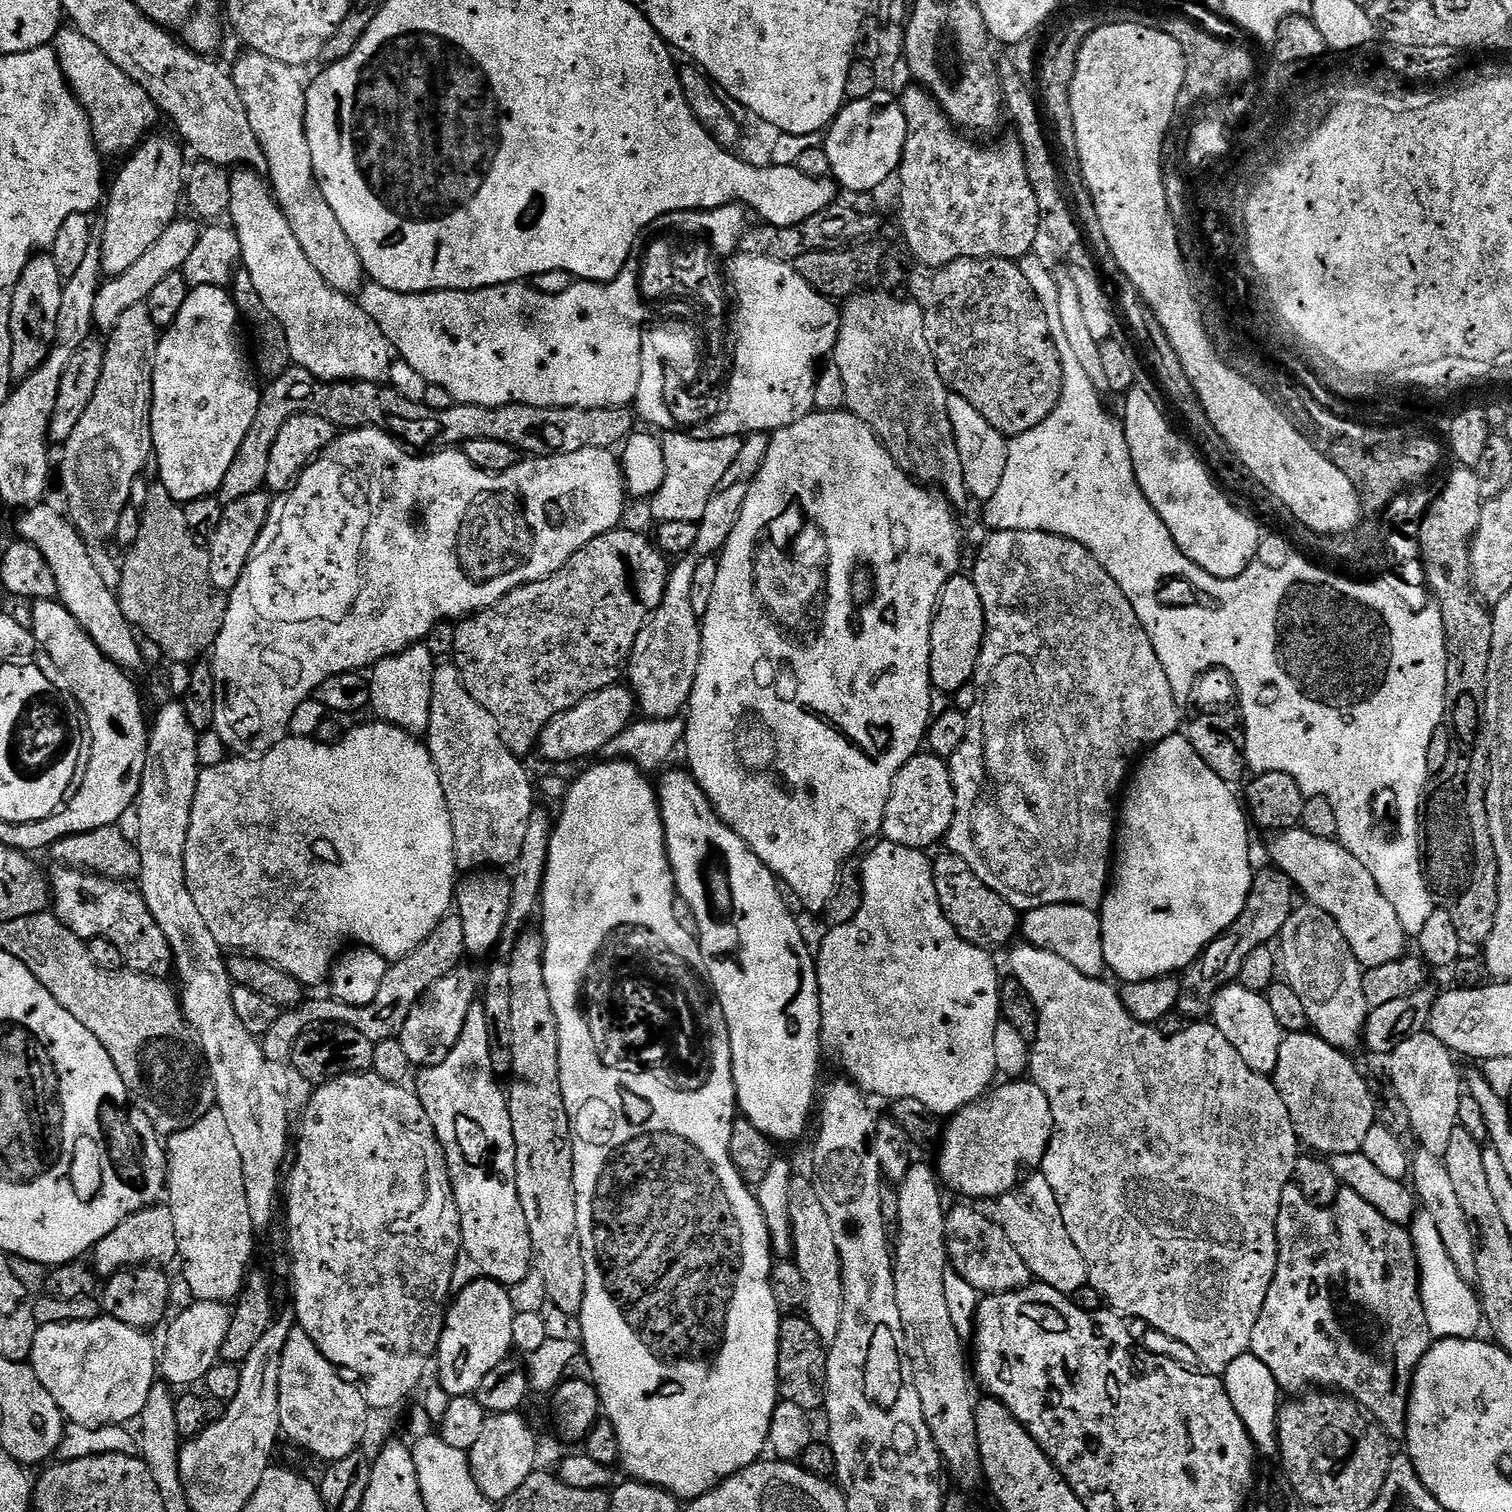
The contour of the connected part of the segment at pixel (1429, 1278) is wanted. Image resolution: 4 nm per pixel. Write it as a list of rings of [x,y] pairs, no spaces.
[[[1420,1214],[1410,1225],[1412,1245],[1416,1251],[1416,1266],[1420,1270],[1420,1300],[1426,1310],[1428,1325],[1433,1337],[1445,1340],[1470,1340],[1481,1335],[1482,1301],[1473,1285],[1464,1280],[1450,1262],[1446,1246],[1442,1246],[1442,1234],[1438,1234],[1436,1219],[1430,1214]]]

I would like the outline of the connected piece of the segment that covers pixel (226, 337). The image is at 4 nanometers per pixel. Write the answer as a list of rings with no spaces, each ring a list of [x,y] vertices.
[[[198,286],[189,291],[182,310],[178,310],[178,316],[174,318],[174,322],[160,338],[152,375],[152,451],[154,464],[160,467],[159,483],[164,484],[166,490],[170,490],[170,498],[181,506],[205,496],[215,497],[219,493],[222,478],[226,478],[226,470],[230,470],[230,462],[234,462],[234,454],[238,454],[238,446],[242,446],[242,438],[246,438],[246,434],[250,430],[250,422],[254,422],[254,414],[258,414],[262,388],[261,385],[256,385],[258,376],[254,371],[254,364],[250,359],[245,337],[244,340],[240,337],[240,328],[242,329],[242,317],[236,308],[236,303],[232,300],[229,289],[227,287]]]

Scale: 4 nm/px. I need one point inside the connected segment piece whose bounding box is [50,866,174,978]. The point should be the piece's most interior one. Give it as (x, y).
(91, 905)

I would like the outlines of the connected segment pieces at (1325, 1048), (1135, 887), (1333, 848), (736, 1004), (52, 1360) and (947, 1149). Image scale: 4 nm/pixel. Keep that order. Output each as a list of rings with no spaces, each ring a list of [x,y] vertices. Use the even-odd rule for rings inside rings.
[[[1305,1032],[1285,1035],[1274,1073],[1276,1089],[1280,1092],[1282,1102],[1286,1102],[1286,1110],[1290,1110],[1297,1137],[1305,1149],[1313,1148],[1308,1150],[1328,1158],[1361,1151],[1366,1142],[1366,1134],[1370,1134],[1373,1124],[1378,1120],[1378,1104],[1374,1092],[1368,1089],[1363,1074],[1344,1057],[1347,1055],[1341,1049],[1326,1043],[1321,1036]]]
[[[1187,735],[1166,738],[1139,761],[1122,796],[1114,871],[1104,903],[1098,909],[1104,962],[1121,976],[1121,981],[1137,984],[1183,973],[1243,914],[1254,875],[1254,867],[1248,861],[1250,820],[1232,792],[1235,791],[1230,785],[1206,766]]]
[[[1304,826],[1286,828],[1273,836],[1276,837],[1272,840],[1271,863],[1292,877],[1311,907],[1326,910],[1326,914],[1338,922],[1346,942],[1350,942],[1350,950],[1354,950],[1365,969],[1377,968],[1405,955],[1406,937],[1394,906],[1390,906],[1386,894],[1382,894],[1376,885],[1370,870],[1366,870],[1366,866],[1362,866],[1362,862],[1358,862],[1343,844],[1335,839],[1315,836]]]
[[[683,771],[666,773],[660,784],[658,780],[660,816],[664,819],[665,843],[676,878],[676,891],[679,899],[688,903],[696,918],[694,932],[709,968],[713,990],[722,1010],[728,1011],[732,1045],[735,1047],[733,1074],[736,1103],[743,1119],[754,1122],[774,1142],[796,1140],[807,1130],[808,1115],[812,1107],[813,1112],[817,1107],[818,1093],[822,1088],[822,1010],[816,958],[813,949],[808,949],[804,932],[796,925],[784,901],[781,881],[717,814],[691,771]]]
[[[101,1318],[98,1320],[87,1320],[86,1322],[70,1322],[69,1324],[41,1324],[37,1327],[36,1337],[34,1338],[34,1346],[32,1347],[32,1355],[30,1357],[30,1367],[34,1370],[34,1374],[38,1378],[38,1382],[42,1382],[42,1386],[46,1386],[46,1390],[50,1390],[50,1398],[54,1398],[54,1402],[58,1402],[61,1412],[71,1423],[78,1426],[86,1426],[87,1428],[107,1428],[109,1426],[124,1426],[129,1422],[135,1421],[146,1406],[146,1400],[150,1398],[150,1390],[154,1383],[152,1377],[152,1368],[158,1364],[158,1344],[151,1340],[147,1331],[135,1328],[134,1326],[126,1326],[122,1322],[111,1318]]]
[[[1016,1078],[1004,1085],[993,1087],[991,1091],[967,1104],[961,1112],[947,1121],[939,1141],[940,1164],[938,1176],[945,1185],[964,1196],[973,1196],[976,1200],[992,1200],[1006,1195],[1021,1183],[1020,1168],[1027,1164],[1039,1165],[1048,1153],[1048,1143],[1052,1141],[1054,1121],[1050,1098],[1031,1079]]]

